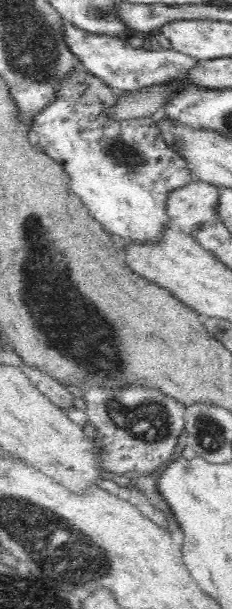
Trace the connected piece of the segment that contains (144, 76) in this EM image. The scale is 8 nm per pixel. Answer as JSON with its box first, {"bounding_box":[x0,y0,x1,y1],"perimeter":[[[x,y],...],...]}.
{"bounding_box":[64,21,198,91],"perimeter":[[[64,21],[64,36],[68,46],[78,58],[85,69],[92,75],[100,78],[107,86],[119,90],[132,91],[153,83],[179,78],[183,73],[198,61],[185,53],[175,49],[138,49],[130,47],[124,38],[110,37],[108,35],[92,35],[76,29],[72,24]]]}

